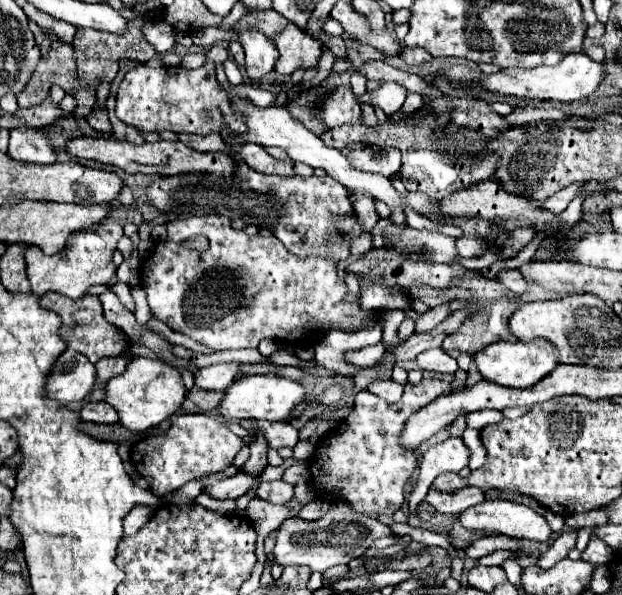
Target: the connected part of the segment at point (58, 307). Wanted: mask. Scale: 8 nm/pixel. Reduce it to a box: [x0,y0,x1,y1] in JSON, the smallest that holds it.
[39,293,129,363]

